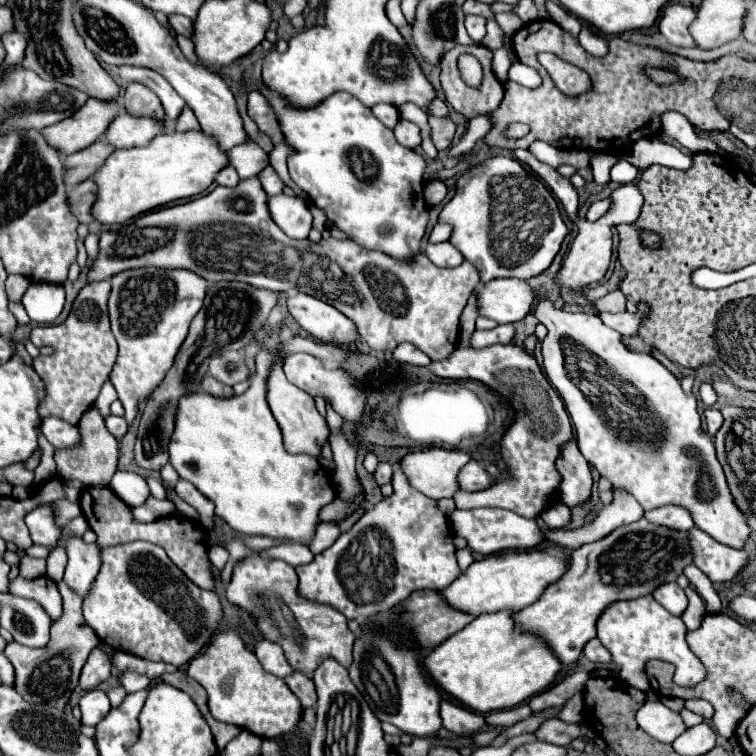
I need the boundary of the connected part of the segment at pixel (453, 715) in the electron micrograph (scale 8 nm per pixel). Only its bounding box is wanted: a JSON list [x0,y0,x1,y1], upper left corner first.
[440,700,486,736]

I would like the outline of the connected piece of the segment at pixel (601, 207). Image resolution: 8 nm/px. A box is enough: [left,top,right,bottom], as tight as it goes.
[586,198,610,222]

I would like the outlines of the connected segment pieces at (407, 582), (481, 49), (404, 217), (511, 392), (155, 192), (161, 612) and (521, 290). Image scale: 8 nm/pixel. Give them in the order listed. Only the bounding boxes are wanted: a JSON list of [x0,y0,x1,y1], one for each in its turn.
[[296,470,460,620],[440,46,504,118],[260,88,428,260],[428,344,574,518],[90,132,226,226],[84,542,222,668],[476,278,536,324]]

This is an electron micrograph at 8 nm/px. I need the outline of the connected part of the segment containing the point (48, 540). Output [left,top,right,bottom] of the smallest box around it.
[24,504,58,546]

